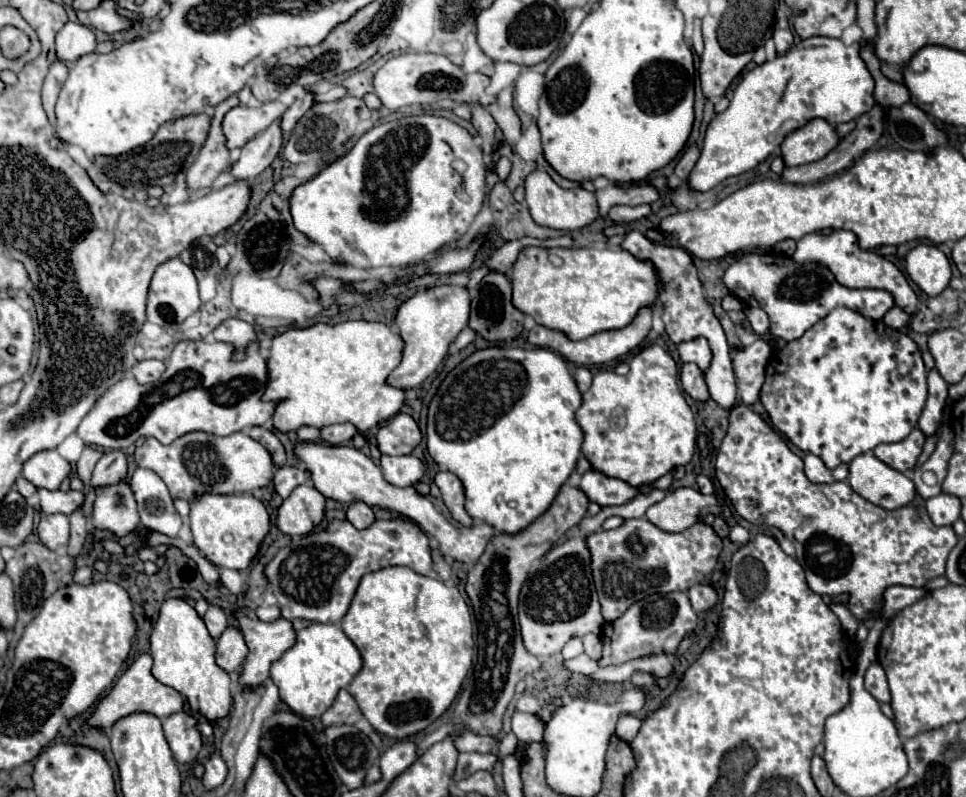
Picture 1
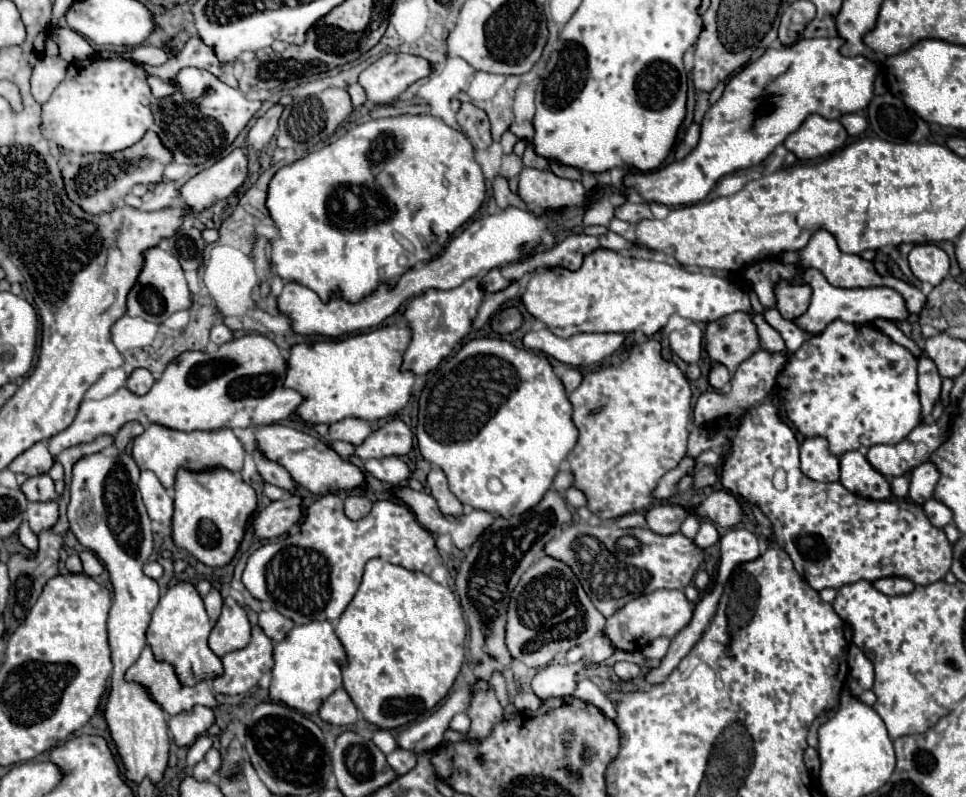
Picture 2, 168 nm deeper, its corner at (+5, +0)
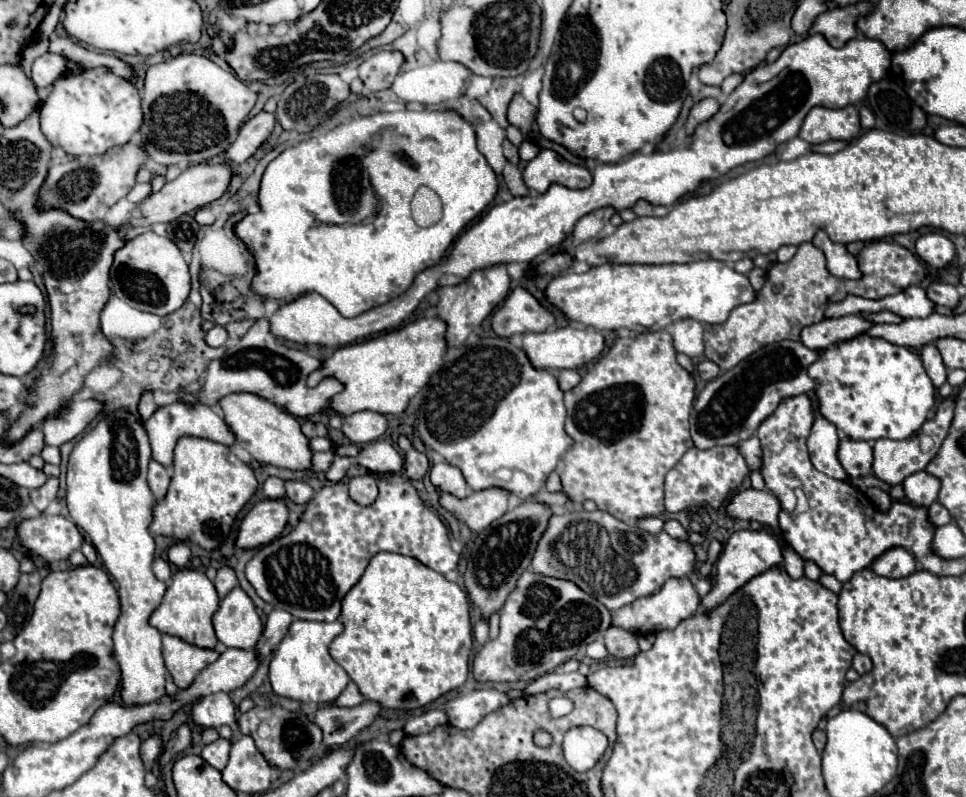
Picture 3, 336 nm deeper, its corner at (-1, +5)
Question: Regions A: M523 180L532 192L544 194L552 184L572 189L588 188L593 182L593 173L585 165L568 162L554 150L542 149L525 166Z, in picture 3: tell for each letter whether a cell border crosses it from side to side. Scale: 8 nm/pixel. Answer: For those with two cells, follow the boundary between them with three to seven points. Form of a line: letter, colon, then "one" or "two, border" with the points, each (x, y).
A: one

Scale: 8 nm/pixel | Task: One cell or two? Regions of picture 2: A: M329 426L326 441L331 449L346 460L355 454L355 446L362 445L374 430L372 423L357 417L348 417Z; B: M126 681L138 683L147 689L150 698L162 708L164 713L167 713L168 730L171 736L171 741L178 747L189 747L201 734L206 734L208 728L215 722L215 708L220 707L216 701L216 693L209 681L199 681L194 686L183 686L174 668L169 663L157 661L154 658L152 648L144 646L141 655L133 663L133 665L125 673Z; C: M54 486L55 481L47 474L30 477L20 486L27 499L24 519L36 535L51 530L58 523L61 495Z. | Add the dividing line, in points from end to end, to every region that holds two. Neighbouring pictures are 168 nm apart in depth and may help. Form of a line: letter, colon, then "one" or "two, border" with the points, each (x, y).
A: two, border (328, 442), (345, 440), (355, 445)
B: two, border (213, 708), (204, 704), (194, 704), (190, 708), (168, 717)
C: two, border (27, 503), (29, 501), (38, 501), (40, 503), (47, 500), (53, 500), (58, 503)

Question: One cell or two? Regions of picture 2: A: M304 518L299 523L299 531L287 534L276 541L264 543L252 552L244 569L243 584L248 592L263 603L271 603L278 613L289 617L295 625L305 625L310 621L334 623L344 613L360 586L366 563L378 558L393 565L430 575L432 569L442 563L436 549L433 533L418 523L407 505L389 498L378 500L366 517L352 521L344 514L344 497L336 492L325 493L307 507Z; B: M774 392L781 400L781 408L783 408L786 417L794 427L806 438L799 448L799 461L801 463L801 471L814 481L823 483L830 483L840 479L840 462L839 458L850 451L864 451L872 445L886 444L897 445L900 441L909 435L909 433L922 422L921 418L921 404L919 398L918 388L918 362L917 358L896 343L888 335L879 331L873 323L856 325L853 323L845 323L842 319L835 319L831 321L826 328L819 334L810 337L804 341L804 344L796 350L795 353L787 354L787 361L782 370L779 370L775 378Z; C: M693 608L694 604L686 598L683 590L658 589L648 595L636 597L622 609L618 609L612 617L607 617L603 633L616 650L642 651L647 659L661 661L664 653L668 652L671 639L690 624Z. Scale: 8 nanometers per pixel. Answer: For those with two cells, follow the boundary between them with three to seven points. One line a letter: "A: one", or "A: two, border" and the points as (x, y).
A: one
B: two, border (806, 438), (822, 436), (827, 441), (827, 448), (838, 458)
C: two, border (670, 640), (665, 636), (658, 636), (642, 650)

